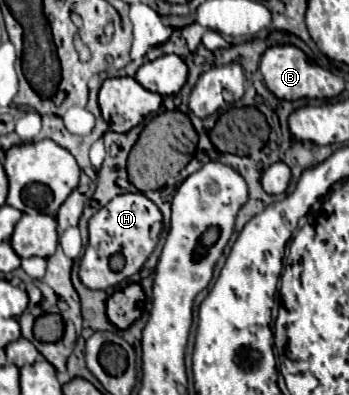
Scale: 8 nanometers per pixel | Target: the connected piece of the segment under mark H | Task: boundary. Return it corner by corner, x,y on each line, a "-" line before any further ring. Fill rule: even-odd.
123,193
111,199
89,219
89,243
85,247
79,267
81,281
89,289
109,289
141,271
143,263
155,249
155,241
149,237
149,227
161,219
163,215
159,207
143,193
-
115,253
121,253
125,257
125,265
121,267
121,271
113,271
109,267
109,261

